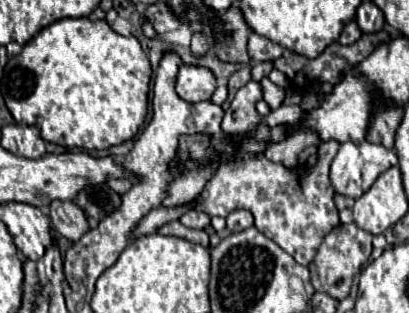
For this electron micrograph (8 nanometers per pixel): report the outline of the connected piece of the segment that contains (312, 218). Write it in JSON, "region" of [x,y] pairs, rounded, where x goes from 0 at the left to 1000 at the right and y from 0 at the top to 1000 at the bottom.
{"region":[[[800,450],[790,463],[780,463],[775,482],[775,527],[765,540],[702,540],[692,527],[677,527],[667,514],[658,514],[648,495],[628,495],[628,502],[599,502],[589,514],[565,514],[560,527],[540,521],[535,540],[521,553],[521,565],[506,578],[506,591],[496,597],[496,610],[477,629],[472,649],[482,649],[482,661],[472,661],[477,674],[501,674],[511,693],[531,687],[531,693],[555,693],[565,674],[575,668],[604,668],[619,681],[623,693],[623,725],[658,757],[663,770],[672,770],[687,796],[697,796],[726,840],[736,847],[756,847],[775,808],[775,789],[785,783],[785,764],[829,719],[829,681],[824,661],[814,649],[814,597],[804,578],[804,527],[814,514],[824,489],[824,450]]]}

